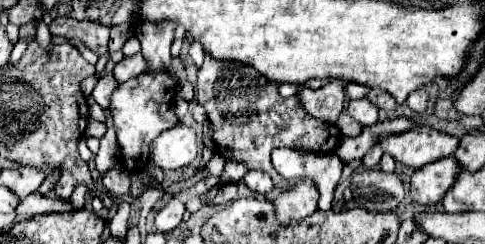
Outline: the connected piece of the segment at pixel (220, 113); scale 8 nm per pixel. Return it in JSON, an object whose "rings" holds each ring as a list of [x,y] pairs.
{"rings":[[[208,55],[198,69],[196,99],[206,109],[212,125],[212,139],[218,155],[238,161],[248,169],[260,169],[272,177],[274,187],[286,191],[288,181],[272,171],[270,153],[276,147],[310,149],[314,153],[334,153],[342,133],[336,125],[308,115],[296,97],[282,99],[278,85],[262,77],[256,69],[234,61],[212,61]]]}

